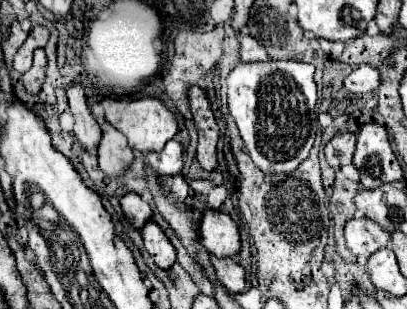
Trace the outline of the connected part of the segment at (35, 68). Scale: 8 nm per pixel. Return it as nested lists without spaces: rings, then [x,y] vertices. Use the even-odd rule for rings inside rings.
[[[38,48],[34,52],[34,64],[32,64],[32,68],[22,76],[22,84],[24,84],[26,92],[28,94],[38,94],[40,88],[42,88],[44,76],[46,76],[46,54],[44,54],[42,48]]]

